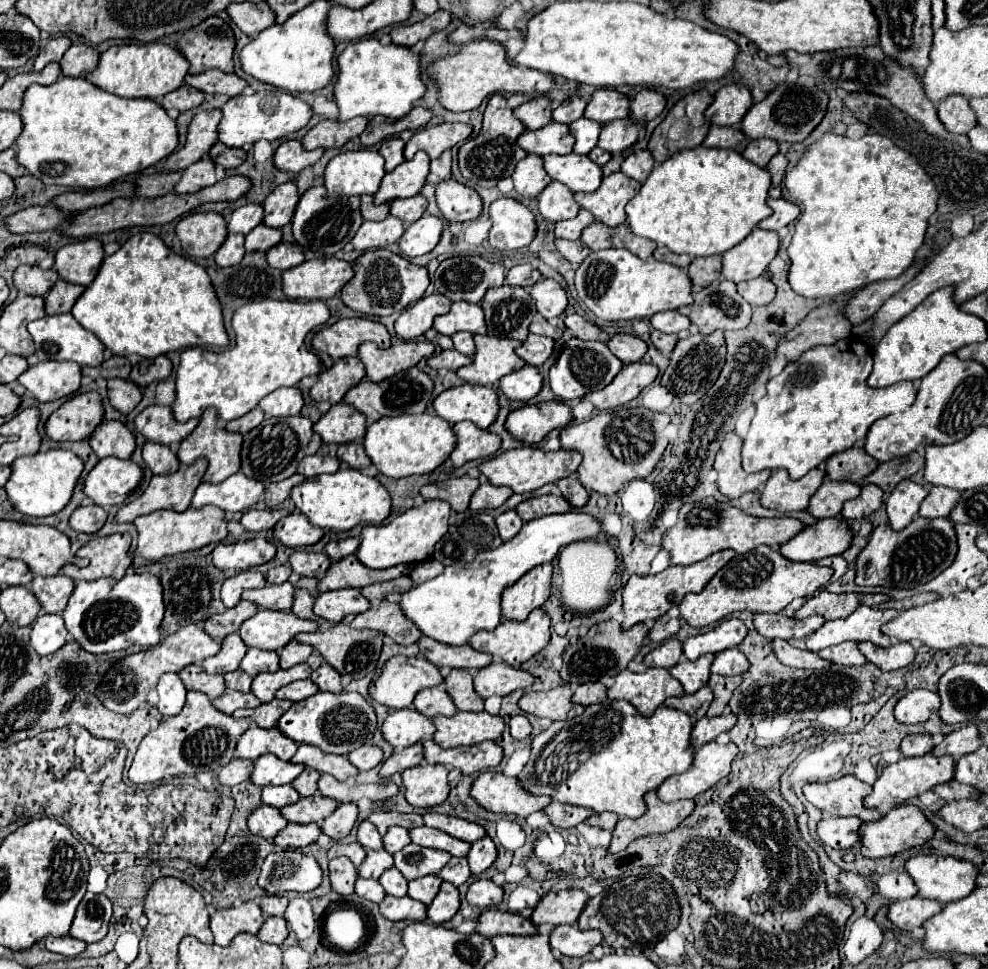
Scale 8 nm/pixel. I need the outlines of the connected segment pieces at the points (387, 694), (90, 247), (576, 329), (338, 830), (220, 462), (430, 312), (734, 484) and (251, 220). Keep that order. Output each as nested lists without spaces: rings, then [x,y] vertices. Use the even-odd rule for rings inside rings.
[[[393,655],[385,665],[377,681],[369,687],[369,693],[375,701],[391,707],[403,709],[411,707],[415,695],[421,689],[437,687],[445,679],[439,667],[433,667],[425,657],[405,657]]]
[[[97,239],[77,241],[61,247],[55,255],[53,269],[59,273],[59,277],[67,283],[77,283],[87,287],[103,261],[103,247]]]
[[[577,313],[567,315],[567,317],[565,317],[565,325],[567,325],[567,329],[569,329],[575,337],[579,337],[579,339],[599,341],[601,335],[603,335],[603,331],[601,331],[597,325],[585,321],[585,319],[583,319],[581,315],[577,315]]]
[[[341,803],[323,823],[321,823],[321,831],[325,835],[329,835],[331,839],[343,839],[351,833],[355,821],[357,821],[357,805],[355,803]]]
[[[209,407],[201,419],[199,419],[199,425],[195,427],[195,431],[181,441],[179,445],[179,451],[177,451],[177,457],[179,457],[179,463],[183,465],[191,465],[195,463],[199,457],[205,457],[209,467],[207,467],[207,473],[203,477],[203,481],[209,481],[209,483],[221,483],[225,481],[229,475],[237,473],[239,465],[241,465],[241,459],[239,459],[239,453],[241,453],[241,441],[243,437],[239,433],[229,433],[225,431],[219,421],[217,421],[217,411],[213,407]]]
[[[439,293],[421,297],[415,305],[407,307],[399,315],[399,319],[395,321],[395,333],[405,341],[423,335],[427,329],[433,327],[435,315],[449,311],[449,307],[451,307],[449,303],[451,301],[445,295],[439,295]]]
[[[729,431],[725,435],[725,441],[721,449],[717,451],[713,467],[717,469],[717,487],[723,495],[727,497],[741,497],[747,491],[757,491],[765,485],[769,479],[771,471],[761,471],[761,473],[747,473],[741,467],[741,447],[743,439],[735,433]]]
[[[249,203],[249,205],[243,205],[231,213],[231,219],[227,223],[227,231],[247,235],[261,221],[263,221],[263,207]]]

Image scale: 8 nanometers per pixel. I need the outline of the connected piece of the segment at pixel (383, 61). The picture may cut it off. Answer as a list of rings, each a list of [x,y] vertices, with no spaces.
[[[375,37],[349,43],[337,59],[339,75],[335,83],[335,103],[339,107],[339,121],[359,115],[385,115],[391,119],[407,115],[427,89],[421,79],[421,57],[423,55],[411,51],[411,47],[401,47],[395,43],[383,45]]]

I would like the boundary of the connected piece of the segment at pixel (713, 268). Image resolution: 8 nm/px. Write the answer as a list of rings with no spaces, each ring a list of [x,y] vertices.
[[[721,255],[713,257],[695,257],[689,265],[689,277],[695,289],[707,287],[721,275]]]

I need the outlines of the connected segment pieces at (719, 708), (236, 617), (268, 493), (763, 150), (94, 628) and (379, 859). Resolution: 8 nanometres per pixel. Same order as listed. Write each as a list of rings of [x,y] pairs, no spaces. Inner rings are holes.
[[[711,675],[709,677],[709,683],[707,683],[713,693],[715,693],[715,699],[707,711],[709,717],[715,717],[715,715],[721,715],[731,699],[731,693],[737,685],[741,685],[741,677],[723,677],[723,675]]]
[[[239,601],[233,609],[227,609],[221,615],[211,615],[207,621],[203,621],[203,629],[215,639],[221,641],[225,635],[239,631],[241,623],[249,617],[253,617],[259,611],[255,603],[249,601]]]
[[[295,473],[295,475],[291,475],[291,477],[287,477],[285,481],[279,481],[279,483],[269,485],[269,487],[265,489],[265,505],[267,505],[267,507],[277,507],[277,505],[281,505],[281,503],[289,497],[291,487],[295,487],[297,483],[303,483],[303,481],[305,481],[305,477],[299,475],[299,473]]]
[[[755,139],[749,141],[747,149],[743,151],[743,157],[749,159],[751,163],[759,165],[759,167],[767,167],[769,159],[777,153],[777,141],[773,139]]]
[[[127,573],[123,579],[79,581],[63,611],[65,627],[73,639],[89,653],[109,653],[133,645],[153,647],[161,639],[163,621],[163,587],[151,573]]]
[[[379,849],[379,851],[367,851],[367,857],[361,863],[361,867],[357,867],[357,871],[361,877],[379,879],[379,875],[389,867],[393,867],[393,855],[389,855],[385,849]]]

